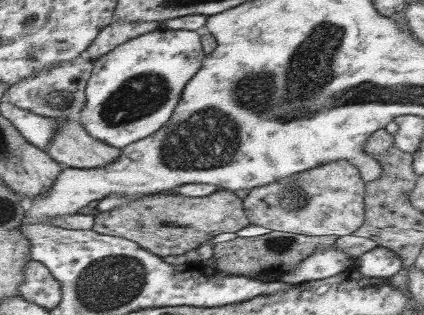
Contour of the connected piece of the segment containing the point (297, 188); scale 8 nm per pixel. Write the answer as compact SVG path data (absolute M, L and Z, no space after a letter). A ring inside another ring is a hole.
M345 160L318 165L273 183L249 189L242 200L248 222L277 234L346 236L363 224L365 183L357 167Z

